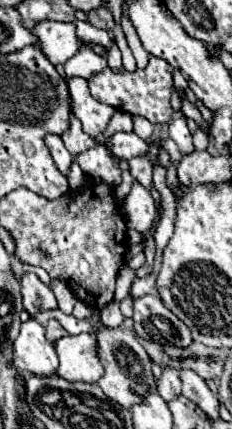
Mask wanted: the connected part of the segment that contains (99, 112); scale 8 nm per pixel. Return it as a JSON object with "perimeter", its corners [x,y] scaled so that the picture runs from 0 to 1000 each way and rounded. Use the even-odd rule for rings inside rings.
{"perimeter":[[[306,179],[289,198],[297,198],[297,221],[306,221],[306,254],[323,273],[349,282],[358,305],[392,319],[435,315],[461,301],[461,287],[478,268],[496,263],[496,254],[409,235],[384,221],[384,203],[358,179]]]}

